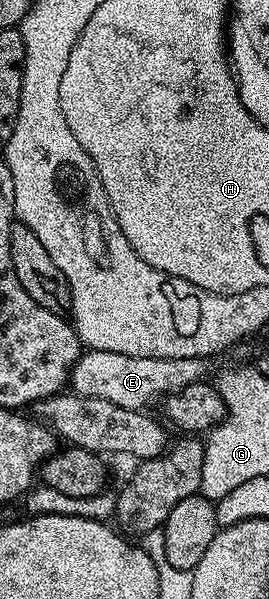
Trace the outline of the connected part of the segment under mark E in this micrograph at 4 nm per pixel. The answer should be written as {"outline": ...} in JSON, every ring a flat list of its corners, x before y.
{"outline":[[85,351,76,359,72,368,70,388,77,396,102,398,106,402,114,402,114,406,122,406,126,410,151,409,151,404,172,392,182,390,191,384,201,383,205,379,204,364,199,355,190,358,142,358,121,352]]}

